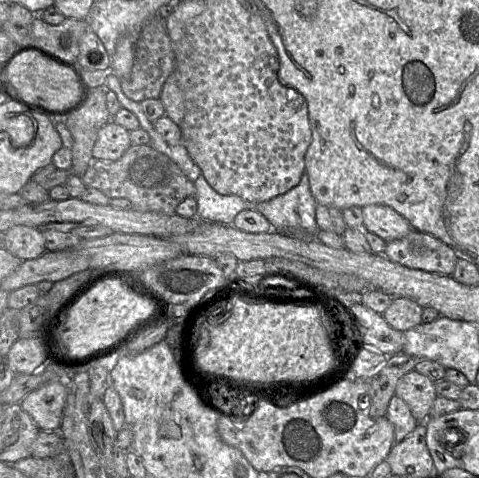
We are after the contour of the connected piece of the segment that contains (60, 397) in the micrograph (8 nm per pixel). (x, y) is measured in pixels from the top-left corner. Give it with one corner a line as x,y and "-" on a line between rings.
48,383
30,393
20,406
41,431
59,432
68,394
68,384

